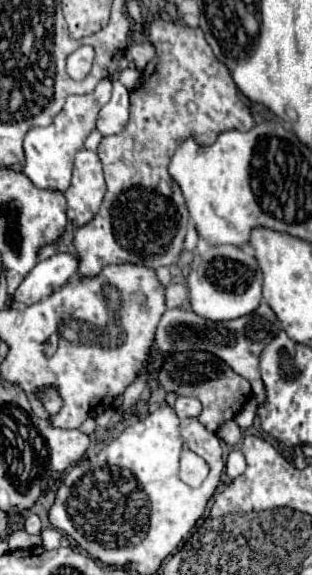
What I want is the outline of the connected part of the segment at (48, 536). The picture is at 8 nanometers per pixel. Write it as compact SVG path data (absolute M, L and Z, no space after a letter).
M43 529L41 531L41 539L43 539L43 547L45 549L57 549L61 543L61 533L57 529Z

